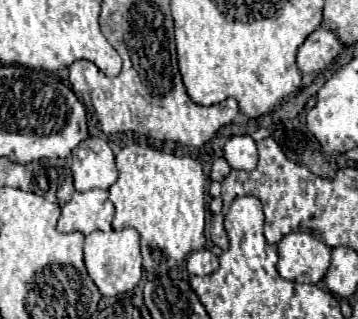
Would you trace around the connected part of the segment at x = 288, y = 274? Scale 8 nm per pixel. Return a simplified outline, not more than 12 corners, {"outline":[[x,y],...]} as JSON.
{"outline":[[312,233],[278,243],[278,273],[294,283],[320,283],[330,249]]}

